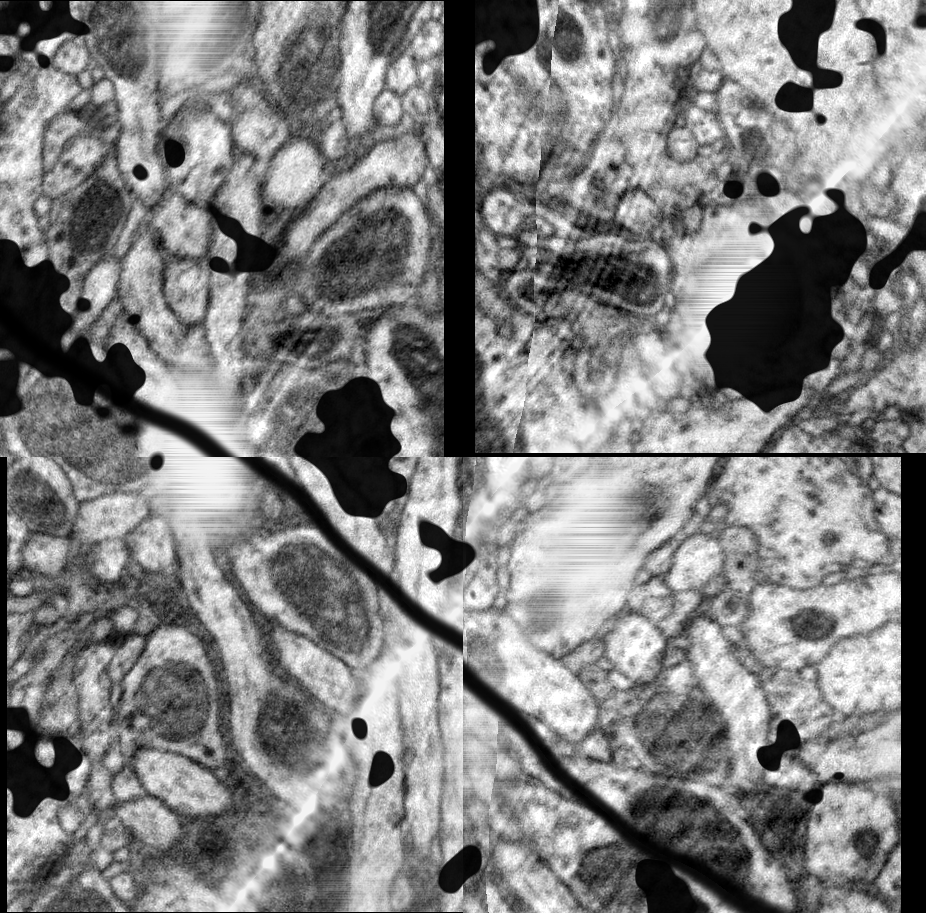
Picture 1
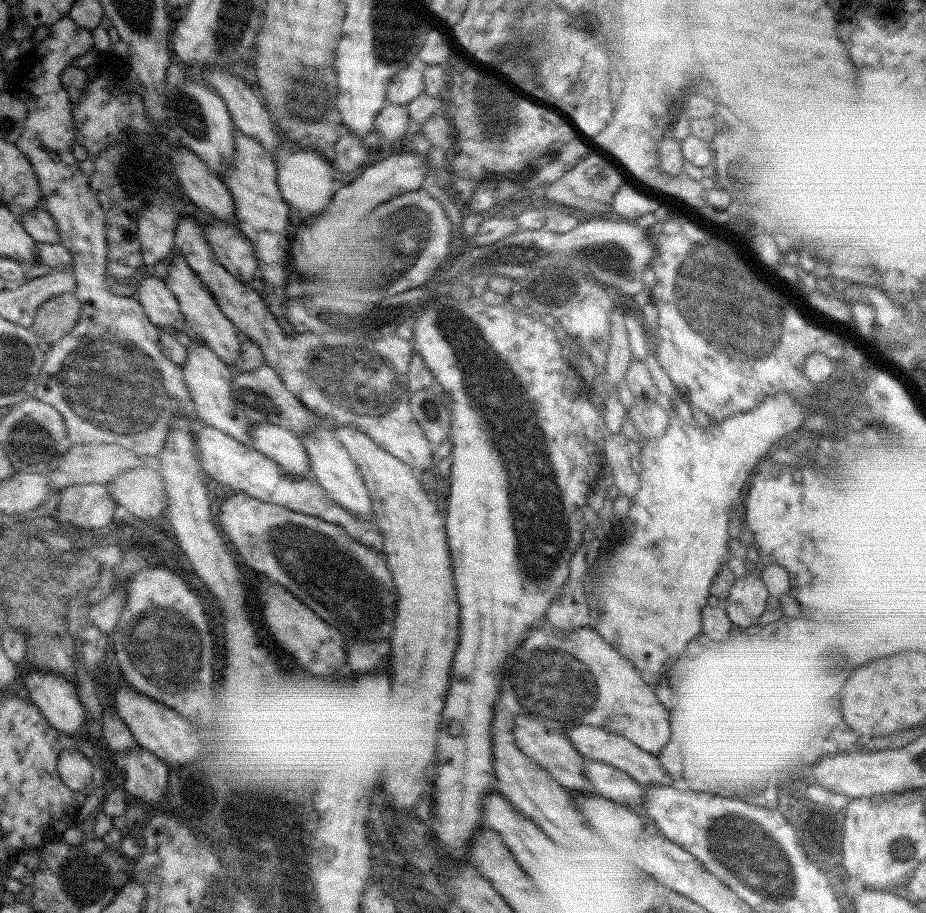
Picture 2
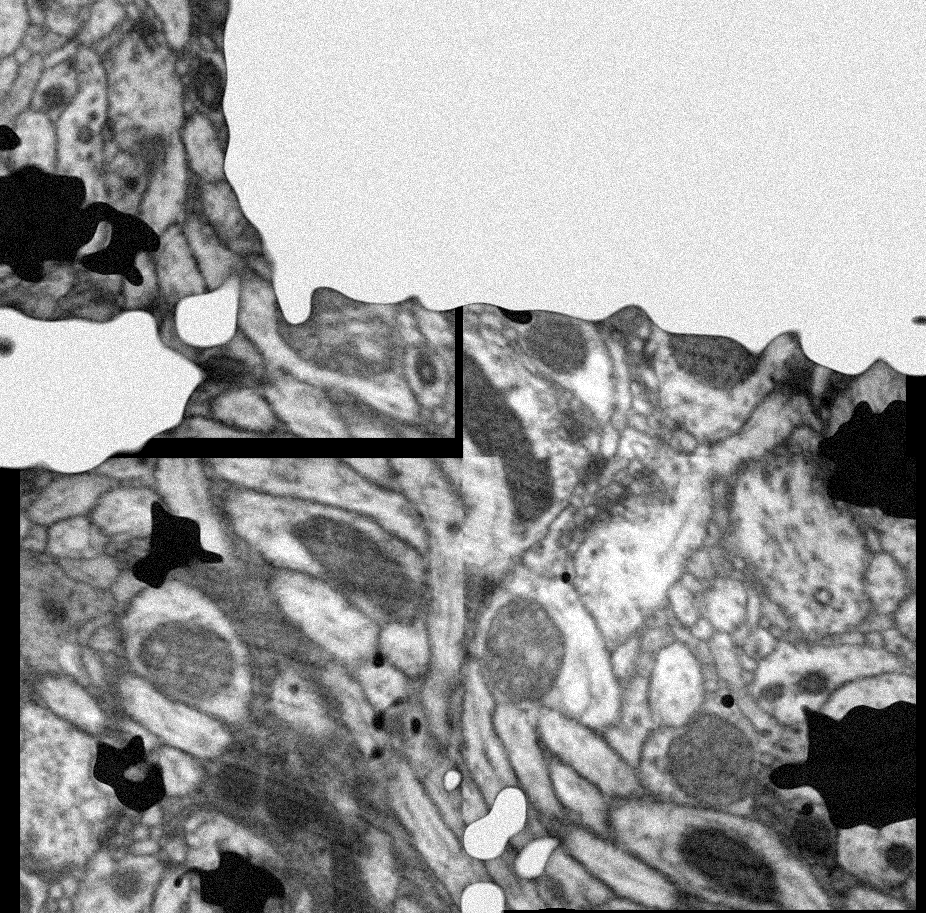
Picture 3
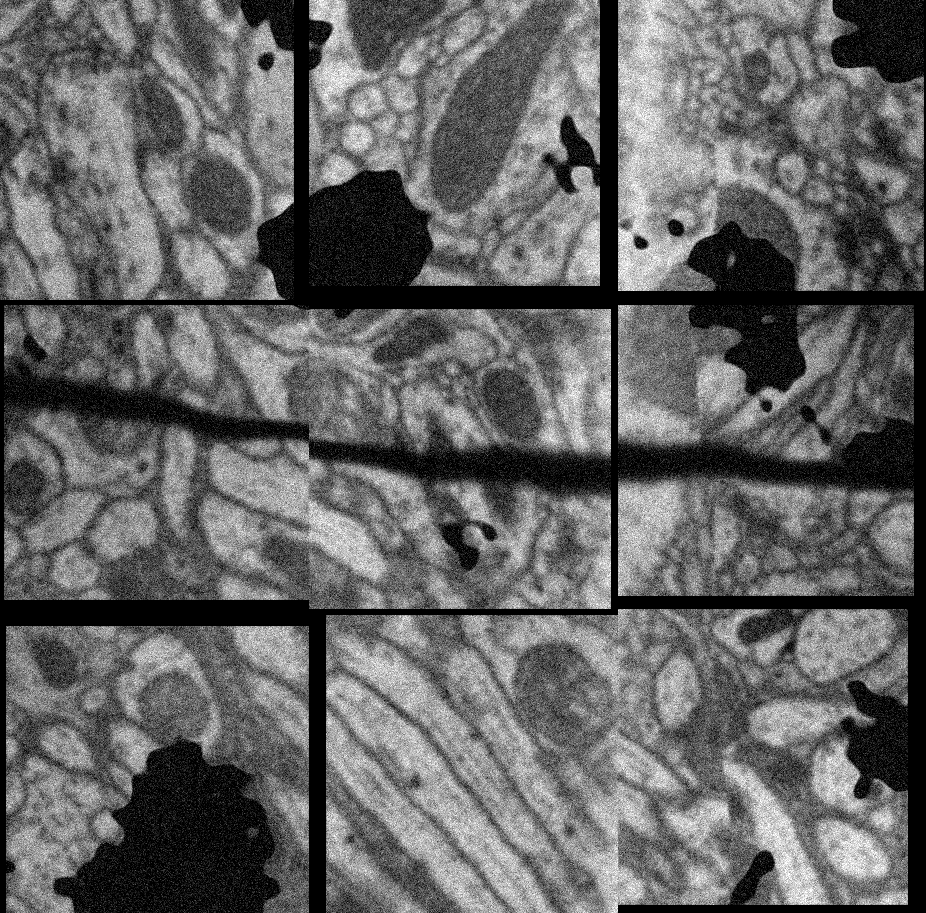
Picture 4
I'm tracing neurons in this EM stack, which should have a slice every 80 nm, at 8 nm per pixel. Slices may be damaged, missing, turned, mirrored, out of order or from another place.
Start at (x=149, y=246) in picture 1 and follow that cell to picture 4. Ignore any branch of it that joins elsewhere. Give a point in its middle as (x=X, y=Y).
(x=329, y=427)

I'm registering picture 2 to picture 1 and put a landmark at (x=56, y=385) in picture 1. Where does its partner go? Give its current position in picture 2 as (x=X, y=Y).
(x=96, y=347)

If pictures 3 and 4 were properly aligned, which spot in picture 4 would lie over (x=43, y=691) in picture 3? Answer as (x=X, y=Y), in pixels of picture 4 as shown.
(x=48, y=747)

